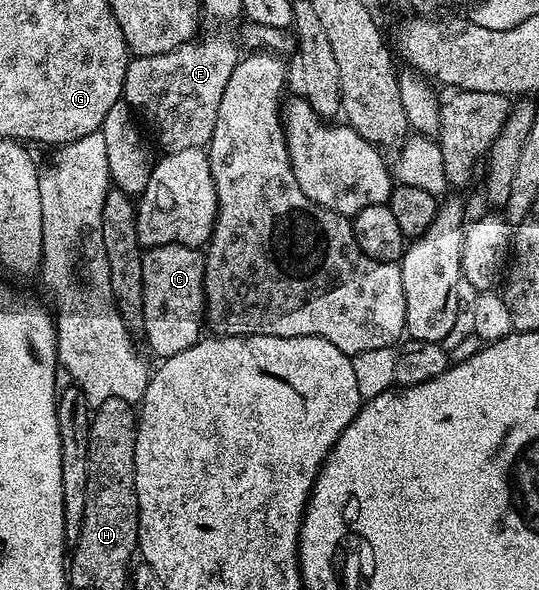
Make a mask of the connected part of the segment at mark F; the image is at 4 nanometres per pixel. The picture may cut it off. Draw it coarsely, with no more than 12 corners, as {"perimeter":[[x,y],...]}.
{"perimeter":[[236,41],[134,57],[124,101],[165,154],[208,147]]}

